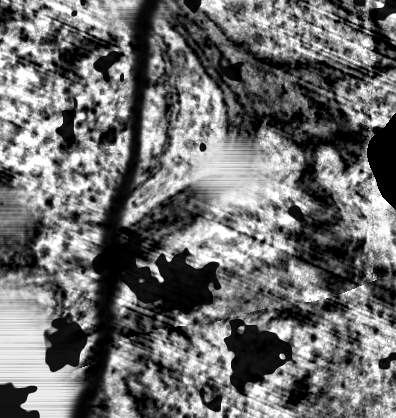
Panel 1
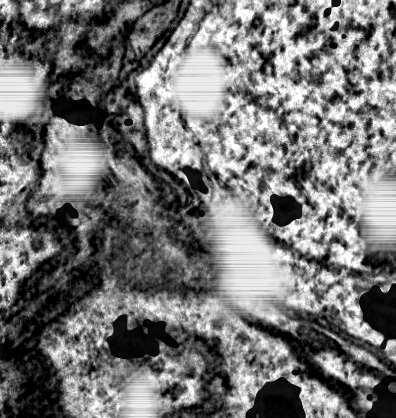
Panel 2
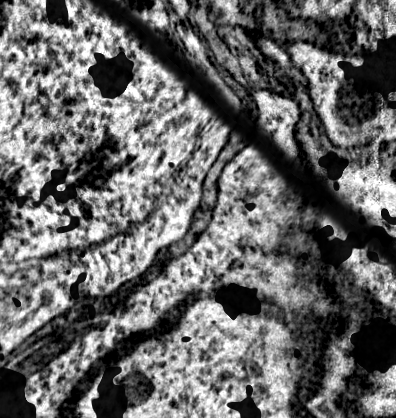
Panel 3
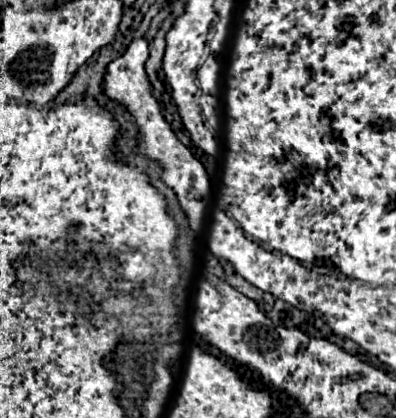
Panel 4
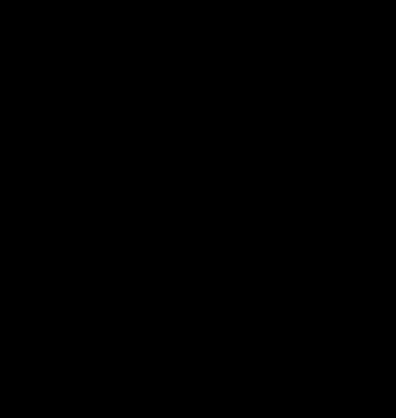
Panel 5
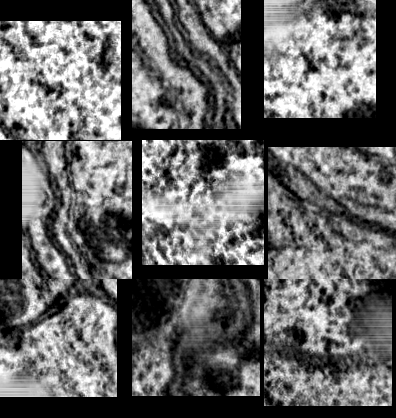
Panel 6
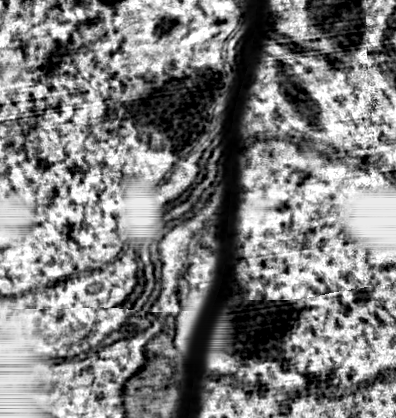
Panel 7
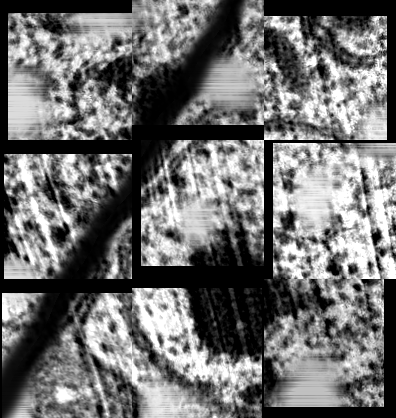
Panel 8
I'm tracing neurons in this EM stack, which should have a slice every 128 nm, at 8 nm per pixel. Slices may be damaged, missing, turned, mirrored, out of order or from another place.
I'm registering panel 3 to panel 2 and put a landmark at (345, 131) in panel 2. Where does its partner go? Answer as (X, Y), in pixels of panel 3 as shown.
(65, 111)

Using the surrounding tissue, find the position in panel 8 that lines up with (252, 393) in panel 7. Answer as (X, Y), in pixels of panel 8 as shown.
(243, 400)

